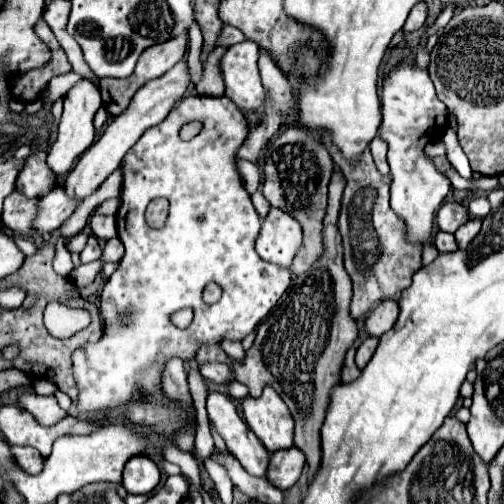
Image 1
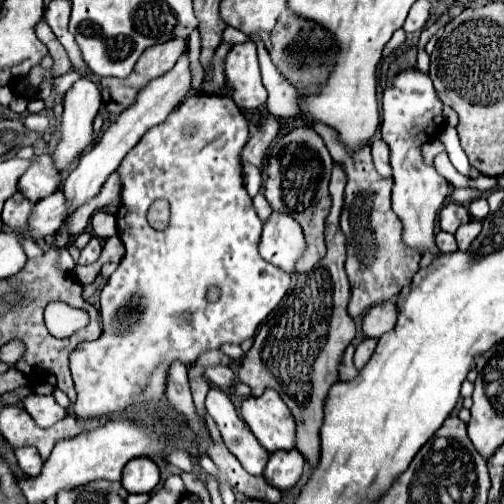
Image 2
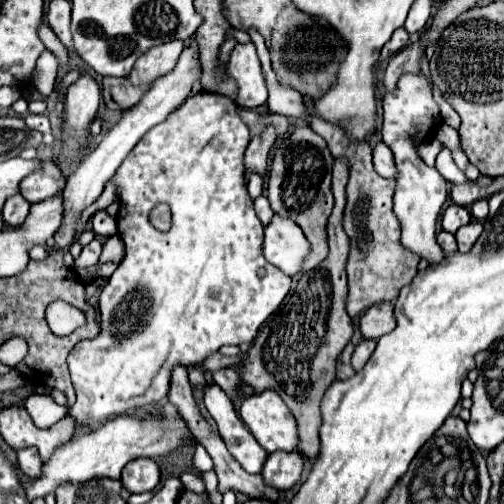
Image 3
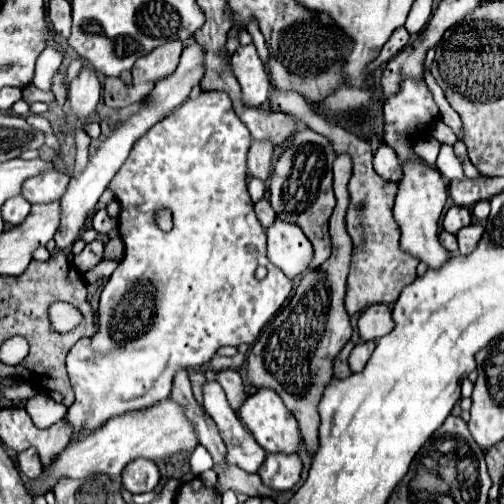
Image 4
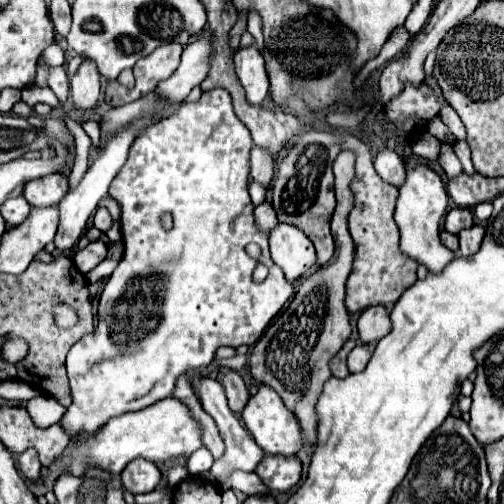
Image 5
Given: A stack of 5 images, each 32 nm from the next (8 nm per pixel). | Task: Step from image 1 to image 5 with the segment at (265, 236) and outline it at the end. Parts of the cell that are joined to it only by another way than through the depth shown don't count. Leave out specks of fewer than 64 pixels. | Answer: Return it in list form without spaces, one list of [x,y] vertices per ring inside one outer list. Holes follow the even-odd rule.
[[[278,224],[270,232],[272,260],[282,268],[286,280],[294,284],[316,264],[316,252],[308,236],[290,224]]]

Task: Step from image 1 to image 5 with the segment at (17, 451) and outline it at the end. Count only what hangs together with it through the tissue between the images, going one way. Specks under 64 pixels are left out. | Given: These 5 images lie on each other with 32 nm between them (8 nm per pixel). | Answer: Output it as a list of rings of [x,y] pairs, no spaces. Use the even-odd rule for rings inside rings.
[[[26,450],[18,456],[18,468],[28,480],[40,480],[40,460],[36,450]]]

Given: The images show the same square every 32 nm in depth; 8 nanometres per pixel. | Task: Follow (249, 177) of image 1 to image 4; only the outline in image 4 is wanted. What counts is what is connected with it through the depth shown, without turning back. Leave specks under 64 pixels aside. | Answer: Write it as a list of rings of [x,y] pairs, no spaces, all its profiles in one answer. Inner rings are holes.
[[[252,178],[252,180],[250,180],[250,184],[248,184],[248,190],[250,190],[250,198],[252,198],[254,202],[258,202],[258,200],[262,200],[262,198],[264,198],[266,186],[264,186],[260,180]]]

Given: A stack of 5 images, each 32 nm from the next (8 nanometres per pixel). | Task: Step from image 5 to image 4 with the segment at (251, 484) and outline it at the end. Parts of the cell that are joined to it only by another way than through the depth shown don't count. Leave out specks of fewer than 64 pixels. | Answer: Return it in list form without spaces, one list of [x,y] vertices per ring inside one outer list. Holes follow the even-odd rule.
[[[230,466],[220,478],[218,478],[218,490],[236,490],[246,496],[274,496],[274,492],[262,484],[258,474],[244,472],[236,466]]]

